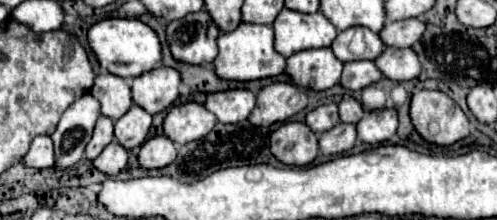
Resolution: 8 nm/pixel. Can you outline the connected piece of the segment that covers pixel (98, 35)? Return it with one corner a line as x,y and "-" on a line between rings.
108,18
108,20
96,22
88,30
88,44
98,64
110,74
116,74
120,78
136,78
152,70
162,60
160,40
156,32
148,24
140,22
138,18

